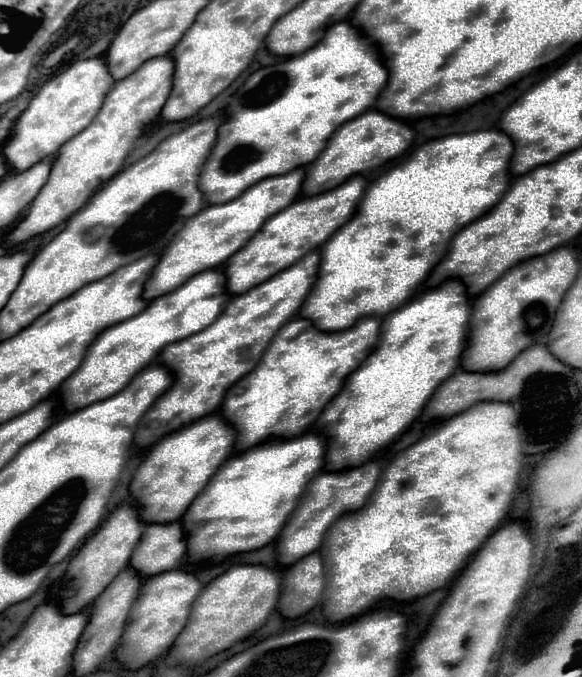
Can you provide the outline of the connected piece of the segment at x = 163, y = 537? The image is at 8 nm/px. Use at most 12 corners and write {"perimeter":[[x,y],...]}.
{"perimeter":[[180,522],[148,524],[130,566],[152,578],[182,564]]}

